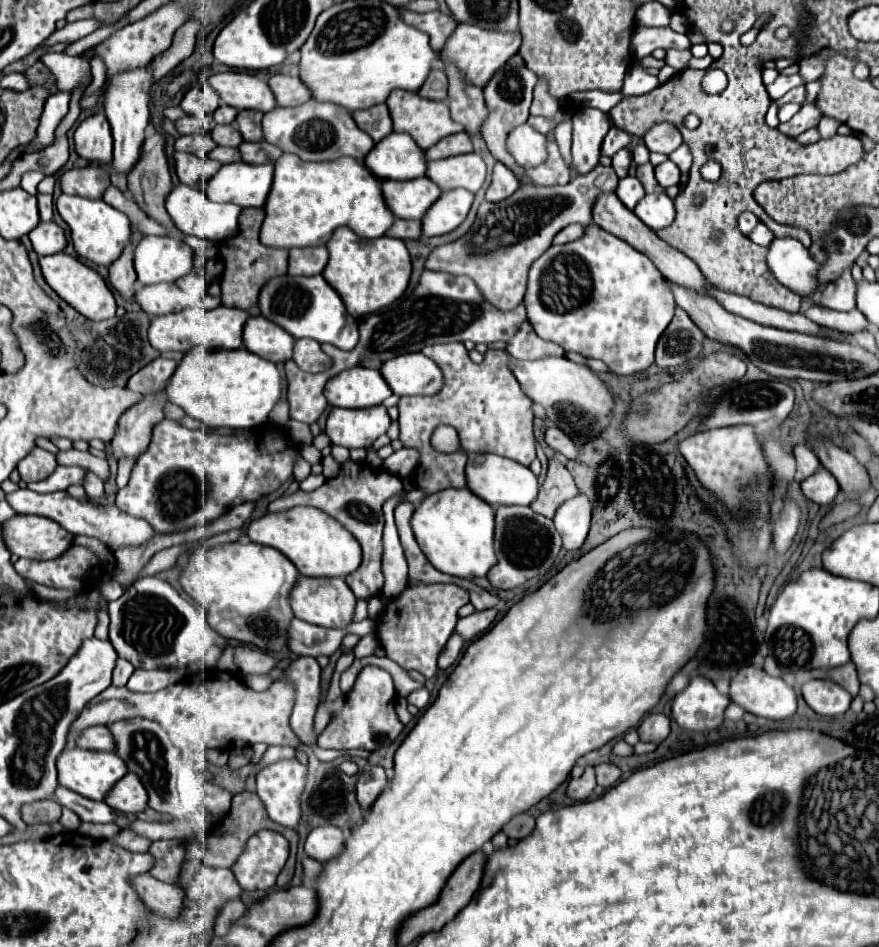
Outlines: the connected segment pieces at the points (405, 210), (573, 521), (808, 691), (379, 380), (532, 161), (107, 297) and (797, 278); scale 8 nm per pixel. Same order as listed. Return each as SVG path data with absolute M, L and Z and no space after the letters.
M427 176L407 182L385 180L381 188L391 212L405 220L421 220L441 196L441 188Z
M571 498L559 506L555 512L555 528L563 538L565 550L579 550L587 538L589 522L591 522L591 502L589 498Z
M809 680L801 688L803 700L821 716L839 716L849 710L853 696L833 680Z
M363 366L341 372L325 386L325 398L339 408L371 408L379 406L393 392L379 370Z
M529 122L513 128L507 136L507 150L521 168L533 168L547 158L545 136L539 134Z
M59 252L55 256L43 256L39 260L43 276L47 280L47 284L63 298L67 300L77 312L81 312L83 316L87 316L89 320L107 320L113 318L117 312L117 300L113 290L109 288L109 284L105 282L105 278L95 272L93 268L85 266L79 258L69 256L65 252Z
M775 238L767 252L767 266L773 276L793 292L807 296L819 288L815 274L819 264L795 238Z

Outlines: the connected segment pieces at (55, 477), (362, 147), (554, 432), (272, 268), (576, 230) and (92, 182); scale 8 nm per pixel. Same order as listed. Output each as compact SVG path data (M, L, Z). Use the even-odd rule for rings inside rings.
M57 466L57 470L45 478L43 482L29 482L27 488L35 492L57 492L57 490L67 490L71 484L83 484L85 470L79 466Z
M309 100L295 108L275 108L263 116L263 136L267 142L279 146L283 152L297 154L301 160L323 162L337 160L343 156L351 156L359 162L371 152L375 142L369 134L357 128L351 118L351 112L343 110L343 106L335 106L329 102Z
M549 426L547 434L545 434L545 440L547 440L547 444L549 444L555 452L563 454L563 456L569 458L569 460L575 460L575 458L579 458L579 454L581 454L579 446L577 446L571 438L567 438L567 434L563 434L563 430L559 430L557 426Z
M243 208L241 216L239 216L239 234L233 238L233 252L231 252L231 240L227 242L229 248L227 248L227 256L225 256L225 272L221 276L223 306L247 310L251 316L259 314L257 296L259 296L259 290L263 288L263 284L269 278L287 274L289 250L269 248L269 246L261 244L261 240L259 240L259 228L261 228L263 218L265 218L263 208Z
M571 224L571 226L565 226L565 228L553 238L553 244L567 244L567 242L579 240L583 234L585 234L585 228L583 228L581 224Z
M101 166L71 168L59 176L59 186L65 194L101 198L105 188L109 186L109 172Z

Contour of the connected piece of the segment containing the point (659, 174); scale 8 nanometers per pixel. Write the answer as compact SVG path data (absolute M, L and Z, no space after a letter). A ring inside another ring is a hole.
M667 160L655 168L655 178L663 188L679 184L679 168L671 160Z

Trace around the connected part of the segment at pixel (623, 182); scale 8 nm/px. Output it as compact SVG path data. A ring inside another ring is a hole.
M625 176L625 178L621 178L618 182L615 193L629 210L633 210L635 204L645 196L643 184L639 182L637 176Z

